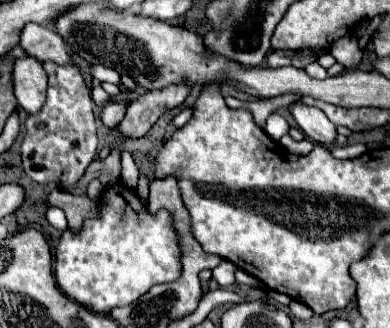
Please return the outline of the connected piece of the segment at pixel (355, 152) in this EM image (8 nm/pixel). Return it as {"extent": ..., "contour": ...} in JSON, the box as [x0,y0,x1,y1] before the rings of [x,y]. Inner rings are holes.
{"extent":[326,144,366,158],"contour":[[[350,144],[350,146],[326,146],[330,152],[334,152],[336,158],[358,158],[366,152],[364,144]]]}

